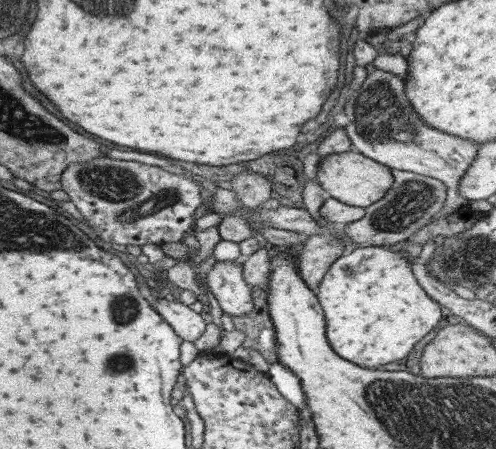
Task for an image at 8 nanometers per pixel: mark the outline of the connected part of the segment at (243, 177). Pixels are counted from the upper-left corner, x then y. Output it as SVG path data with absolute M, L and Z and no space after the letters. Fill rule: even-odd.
M239 172L227 182L241 207L248 210L260 209L263 201L272 195L270 183L264 176L255 172Z

